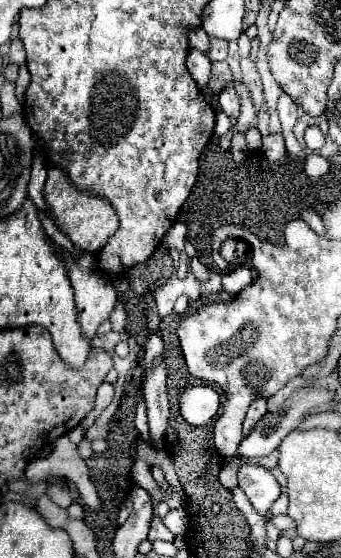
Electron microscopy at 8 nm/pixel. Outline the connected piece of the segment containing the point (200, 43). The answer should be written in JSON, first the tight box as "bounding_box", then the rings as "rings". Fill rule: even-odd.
{"bounding_box":[190,28,210,54],"rings":[[[202,28],[192,30],[192,34],[190,34],[190,46],[200,50],[200,52],[204,52],[204,54],[208,54],[208,50],[210,50],[210,38],[208,38],[208,34]]]}

